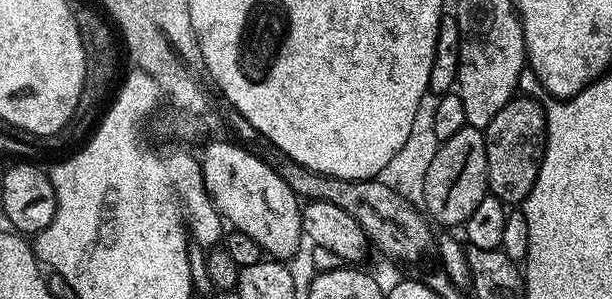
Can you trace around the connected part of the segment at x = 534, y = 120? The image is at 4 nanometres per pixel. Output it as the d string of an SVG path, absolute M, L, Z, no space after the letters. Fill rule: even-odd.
M521 94L507 102L495 118L483 130L485 149L487 150L487 174L489 192L498 196L505 205L517 206L525 201L527 194L535 186L535 178L541 169L541 160L545 157L545 108Z

